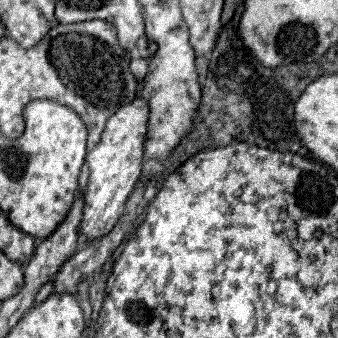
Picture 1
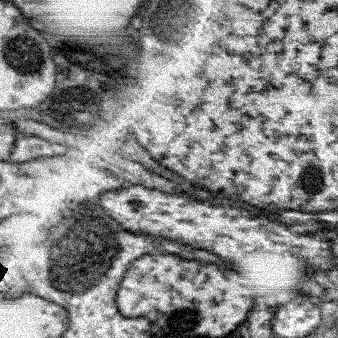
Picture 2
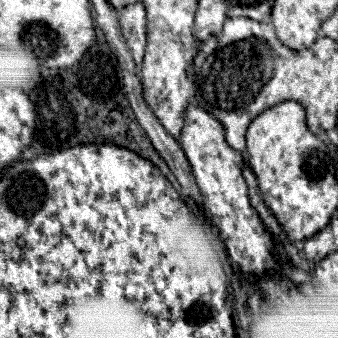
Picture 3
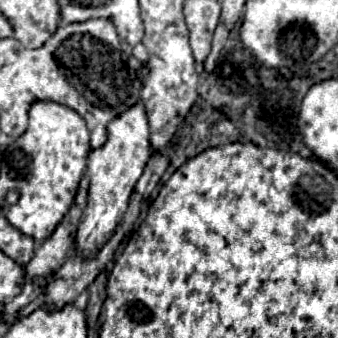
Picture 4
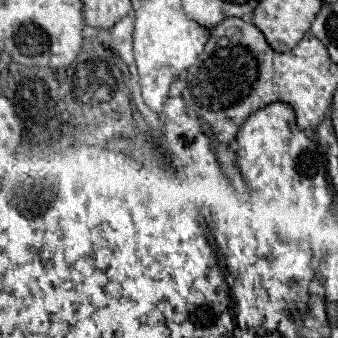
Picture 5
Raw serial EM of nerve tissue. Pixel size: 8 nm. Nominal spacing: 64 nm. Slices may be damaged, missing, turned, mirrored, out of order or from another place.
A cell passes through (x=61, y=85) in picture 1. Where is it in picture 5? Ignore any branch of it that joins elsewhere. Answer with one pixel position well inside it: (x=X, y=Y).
(x=239, y=72)

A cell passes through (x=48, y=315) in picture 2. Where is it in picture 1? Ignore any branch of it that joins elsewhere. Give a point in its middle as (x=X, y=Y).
(x=21, y=1)

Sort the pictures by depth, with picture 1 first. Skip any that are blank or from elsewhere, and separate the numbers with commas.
1, 4, 3, 2, 5

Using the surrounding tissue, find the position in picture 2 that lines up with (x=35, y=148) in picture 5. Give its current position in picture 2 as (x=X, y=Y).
(x=129, y=40)

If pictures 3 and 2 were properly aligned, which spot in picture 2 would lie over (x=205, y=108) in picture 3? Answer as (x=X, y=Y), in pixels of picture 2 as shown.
(x=109, y=221)

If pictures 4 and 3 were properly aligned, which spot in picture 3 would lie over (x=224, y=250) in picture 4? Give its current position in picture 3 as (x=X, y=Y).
(x=113, y=250)

